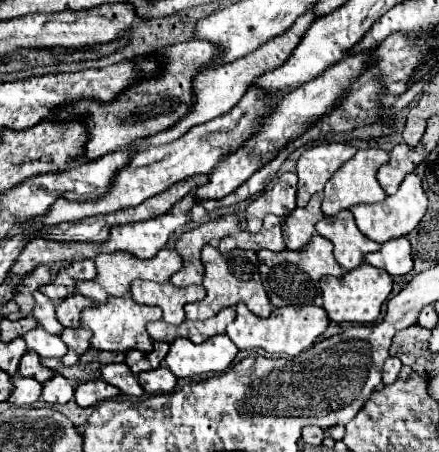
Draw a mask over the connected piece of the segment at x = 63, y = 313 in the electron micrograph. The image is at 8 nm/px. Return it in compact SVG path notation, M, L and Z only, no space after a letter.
M71 294L69 298L63 298L57 304L57 318L65 328L77 328L79 326L79 312L87 306L93 306L93 302L81 294Z

